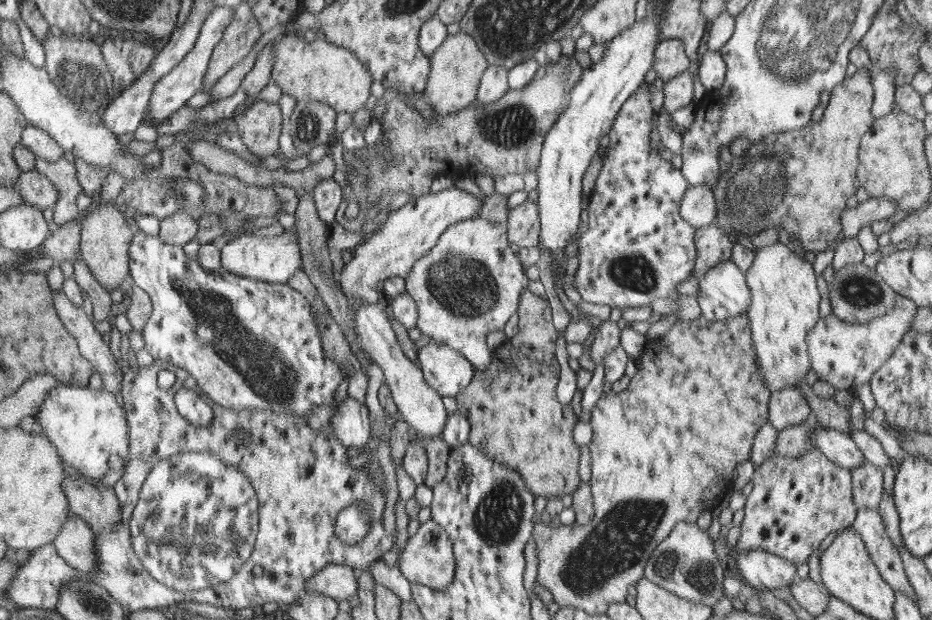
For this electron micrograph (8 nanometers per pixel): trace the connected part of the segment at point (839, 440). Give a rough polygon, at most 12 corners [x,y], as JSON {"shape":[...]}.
{"shape":[[811,431],[813,450],[851,470],[865,462],[849,433]]}

